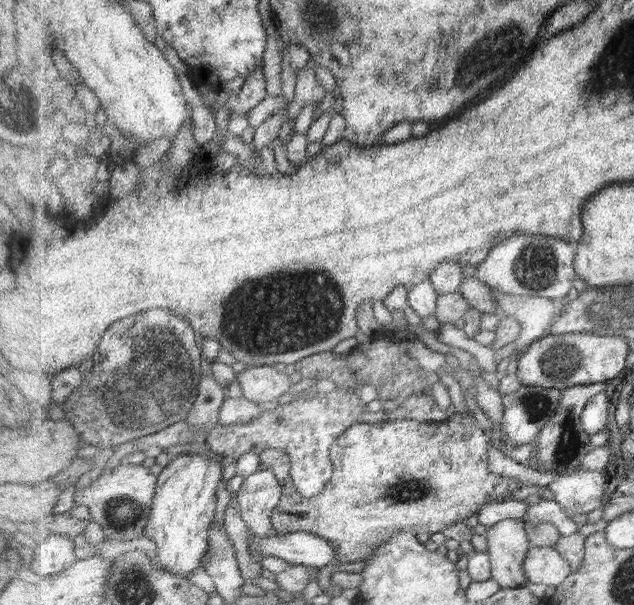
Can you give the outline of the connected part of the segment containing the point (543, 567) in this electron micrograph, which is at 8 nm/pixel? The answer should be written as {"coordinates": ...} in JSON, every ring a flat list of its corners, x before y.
{"coordinates":[[532,546,525,559,528,582,558,588,574,571,570,560,556,548]]}

